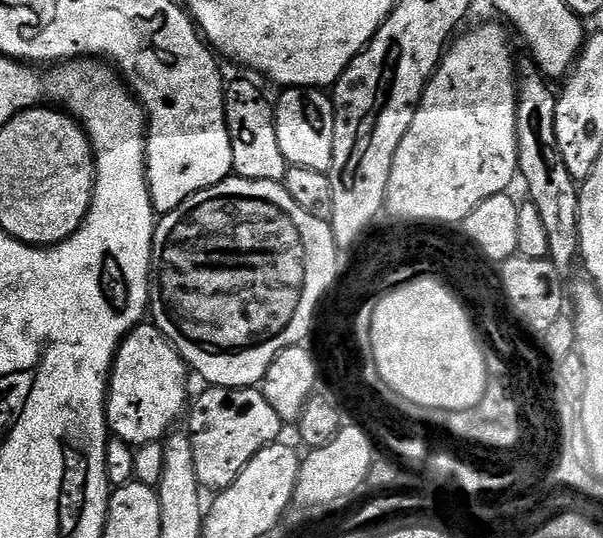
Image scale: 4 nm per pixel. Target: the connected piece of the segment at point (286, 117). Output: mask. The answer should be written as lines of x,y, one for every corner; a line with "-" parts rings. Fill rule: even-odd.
286,88
281,98
275,101
275,116
277,118
277,134
279,135
279,151
283,151
289,165
311,167
311,171
328,173
331,159
335,151
335,115
333,102
328,92
321,89

